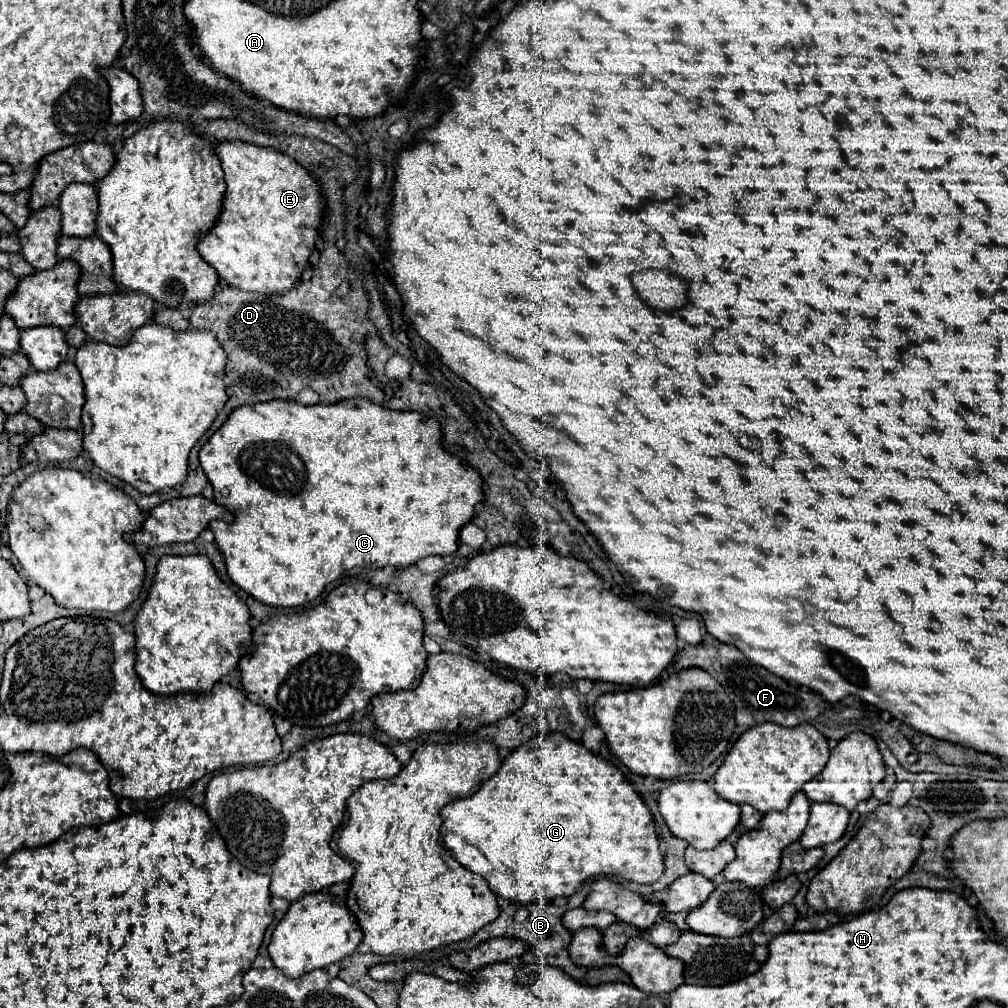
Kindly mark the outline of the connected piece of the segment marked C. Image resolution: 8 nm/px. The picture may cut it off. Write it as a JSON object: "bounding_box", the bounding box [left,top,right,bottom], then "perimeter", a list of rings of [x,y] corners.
{"bounding_box":[199,399,483,607],"perimeter":[[[345,399],[341,403],[317,403],[301,405],[297,401],[269,401],[257,405],[245,405],[235,409],[219,431],[199,451],[201,467],[213,485],[215,501],[225,505],[233,515],[233,523],[213,521],[209,529],[215,533],[215,541],[225,557],[227,573],[235,585],[245,589],[257,601],[273,607],[299,607],[317,599],[323,589],[343,577],[359,575],[367,569],[381,569],[387,565],[409,567],[427,555],[453,555],[459,547],[459,529],[473,519],[475,505],[483,499],[483,479],[477,469],[463,463],[449,453],[443,445],[441,425],[417,411],[391,411],[369,399]]]}

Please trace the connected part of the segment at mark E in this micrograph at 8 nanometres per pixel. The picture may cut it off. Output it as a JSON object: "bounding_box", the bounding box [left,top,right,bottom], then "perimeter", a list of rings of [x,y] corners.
{"bounding_box":[199,141,327,295],"perimeter":[[[223,141],[215,145],[215,153],[221,159],[225,171],[227,193],[223,201],[221,219],[215,227],[201,237],[199,255],[217,269],[219,277],[231,287],[241,291],[257,291],[265,295],[281,295],[293,289],[303,269],[309,265],[309,257],[321,235],[327,201],[321,197],[321,185],[309,175],[305,167],[275,149],[249,145],[243,141]]]}

